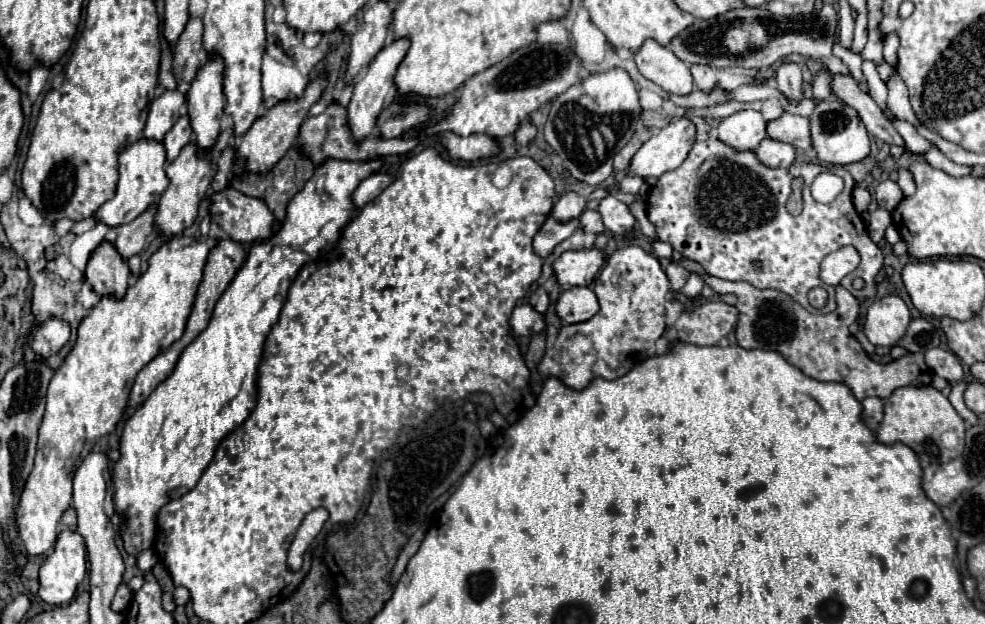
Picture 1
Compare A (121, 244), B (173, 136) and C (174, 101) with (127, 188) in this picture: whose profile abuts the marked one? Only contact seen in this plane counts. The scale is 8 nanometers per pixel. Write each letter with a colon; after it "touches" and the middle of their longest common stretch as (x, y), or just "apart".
A: touches (133, 218)
B: touches (165, 151)
C: touches (152, 138)

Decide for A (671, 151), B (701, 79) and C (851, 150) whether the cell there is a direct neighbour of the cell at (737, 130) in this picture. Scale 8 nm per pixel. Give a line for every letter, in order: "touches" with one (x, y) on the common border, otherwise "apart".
A: apart
B: apart
C: apart

